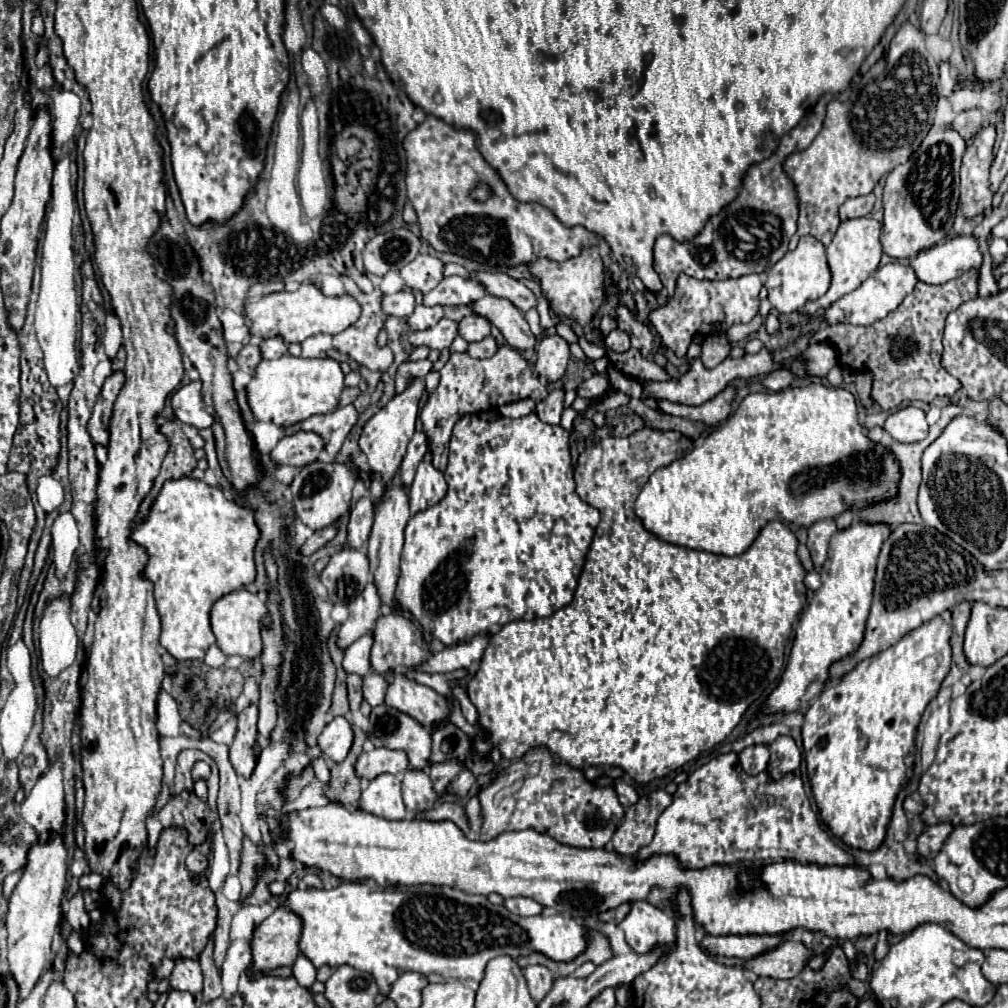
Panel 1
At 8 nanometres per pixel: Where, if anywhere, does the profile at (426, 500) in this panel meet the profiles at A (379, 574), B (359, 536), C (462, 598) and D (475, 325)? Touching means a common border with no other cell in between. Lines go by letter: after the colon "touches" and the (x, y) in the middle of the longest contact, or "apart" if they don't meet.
A: touches (408, 502)
B: apart
C: touches (438, 501)
D: apart

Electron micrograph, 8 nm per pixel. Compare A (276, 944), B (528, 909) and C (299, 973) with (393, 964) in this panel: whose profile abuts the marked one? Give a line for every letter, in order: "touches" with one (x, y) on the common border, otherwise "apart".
A: touches (301, 925)
B: touches (517, 914)
C: touches (309, 960)

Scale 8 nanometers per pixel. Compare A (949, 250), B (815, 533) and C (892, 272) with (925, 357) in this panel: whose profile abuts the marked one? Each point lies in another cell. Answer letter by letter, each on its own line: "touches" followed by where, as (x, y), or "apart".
A: touches (949, 280)
B: apart
C: touches (878, 319)

